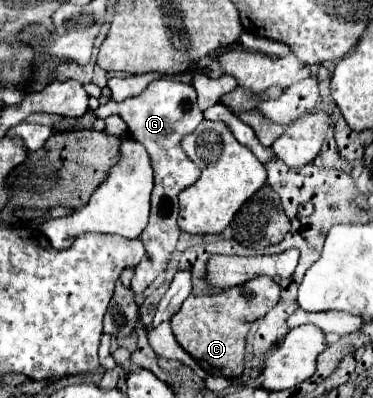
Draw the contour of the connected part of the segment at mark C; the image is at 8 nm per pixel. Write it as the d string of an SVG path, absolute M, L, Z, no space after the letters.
M254 277L244 285L224 289L218 295L206 295L206 297L188 297L182 305L182 309L170 319L172 333L178 339L178 343L202 365L202 369L208 375L222 375L228 379L234 379L244 369L244 339L248 333L248 327L252 321L264 317L280 299L280 287L270 277Z

